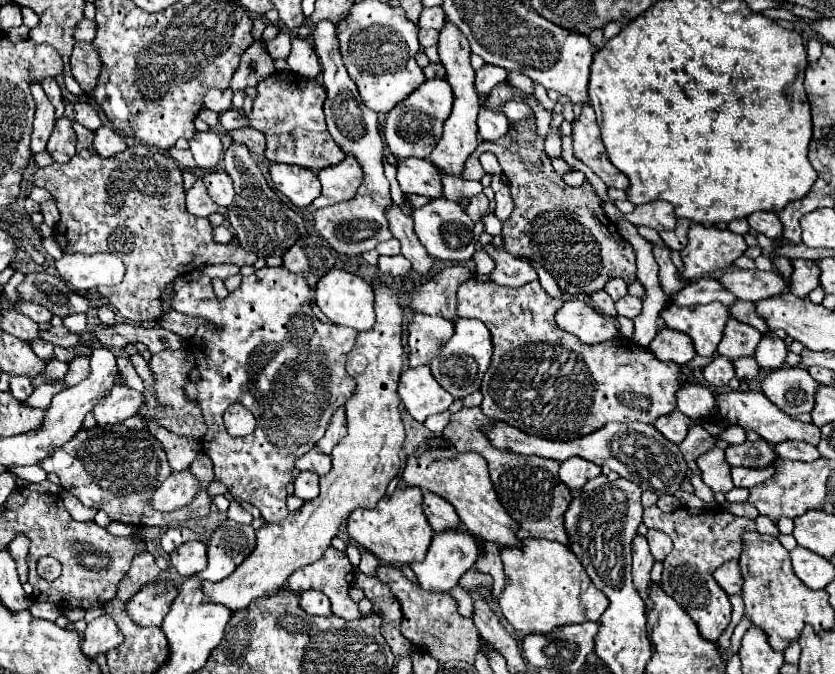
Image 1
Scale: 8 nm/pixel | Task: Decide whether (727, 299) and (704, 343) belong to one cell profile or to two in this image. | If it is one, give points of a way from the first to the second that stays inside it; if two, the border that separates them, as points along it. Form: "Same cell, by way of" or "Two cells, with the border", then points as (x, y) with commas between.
Two cells, with the border (670, 304), (680, 306), (691, 306), (719, 302), (723, 303), (725, 307), (730, 308)

